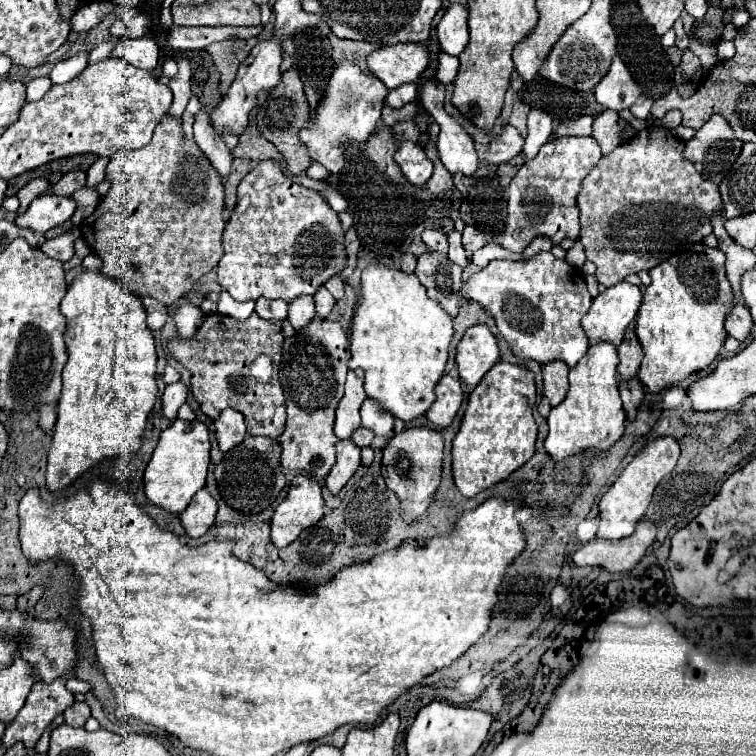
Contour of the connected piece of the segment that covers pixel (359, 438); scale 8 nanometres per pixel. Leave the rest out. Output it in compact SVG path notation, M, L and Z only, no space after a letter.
M359 428L355 434L353 434L353 442L359 446L359 448L367 448L367 446L373 446L373 440L375 438L375 434L371 432L371 430L365 430L365 428Z

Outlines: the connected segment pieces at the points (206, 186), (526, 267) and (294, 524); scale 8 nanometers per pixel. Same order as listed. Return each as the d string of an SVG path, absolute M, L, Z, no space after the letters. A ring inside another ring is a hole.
M165 116L155 128L149 144L139 150L121 150L111 156L107 180L113 182L109 194L101 198L97 210L81 224L85 242L103 260L101 274L119 280L135 296L151 296L167 306L177 304L193 284L221 260L221 232L225 228L225 194L221 178L217 178L213 166L203 156L197 156L197 144L185 138L181 120Z
M541 252L525 262L493 260L487 268L483 268L469 282L465 282L461 294L479 302L483 308L487 308L493 314L501 336L509 342L517 358L535 360L539 364L561 360L569 368L573 368L589 348L585 332L581 328L581 318L591 306L591 294L579 270L571 266L567 260L555 258L551 252Z
M295 476L289 496L277 506L271 518L271 540L275 546L289 546L305 528L315 526L323 516L323 496L317 480Z

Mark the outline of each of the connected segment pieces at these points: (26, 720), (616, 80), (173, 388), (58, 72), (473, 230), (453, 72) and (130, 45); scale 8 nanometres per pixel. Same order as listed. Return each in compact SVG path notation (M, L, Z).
M57 678L51 684L35 682L33 690L21 714L17 714L17 722L7 726L3 734L3 744L11 748L15 742L23 742L25 748L35 748L45 728L55 720L55 716L63 714L75 700L73 694L65 688L65 678Z
M615 56L609 68L609 74L601 80L601 84L597 84L597 90L595 90L597 104L601 104L603 108L621 112L631 108L639 96L641 96L641 88L629 74L623 60Z
M183 382L167 384L161 398L163 398L163 414L165 414L165 418L177 420L177 410L179 410L181 404L185 404L185 398L187 398L187 386Z
M79 52L55 64L49 77L54 85L69 82L81 74L87 64L89 64L89 52Z
M465 226L463 230L463 248L467 252L475 252L479 248L483 248L487 242L485 242L486 234L481 228L477 226Z
M441 52L439 54L439 66L437 66L437 80L441 82L441 84L451 84L453 80L455 80L455 76L457 76L457 70L459 70L459 58L453 58L453 56L449 56L449 54L445 54L445 52Z
M121 38L117 40L113 54L127 60L135 68L141 68L147 72L153 72L159 64L159 46L153 38L137 38L137 40Z

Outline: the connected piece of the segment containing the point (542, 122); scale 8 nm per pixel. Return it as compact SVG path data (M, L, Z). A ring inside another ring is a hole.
M531 110L529 120L527 120L527 128L529 128L529 134L525 138L523 156L525 156L525 160L531 160L539 152L539 148L549 140L549 136L553 132L551 116L541 110Z

